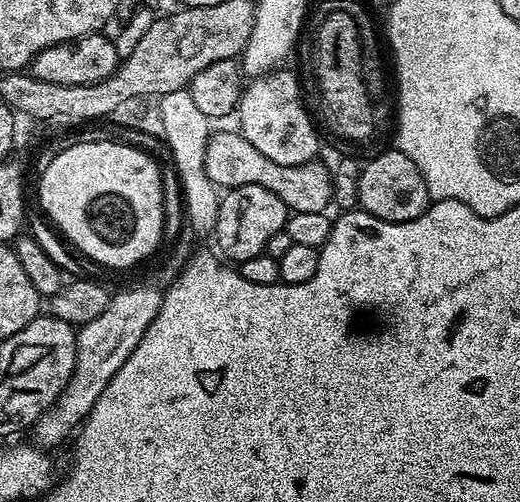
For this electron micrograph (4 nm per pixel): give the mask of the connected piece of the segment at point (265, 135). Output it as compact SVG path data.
M287 67L272 69L270 73L254 78L239 94L238 132L243 134L261 155L273 159L273 163L293 167L307 165L320 156L319 137L315 125L303 106L303 93L299 81Z

